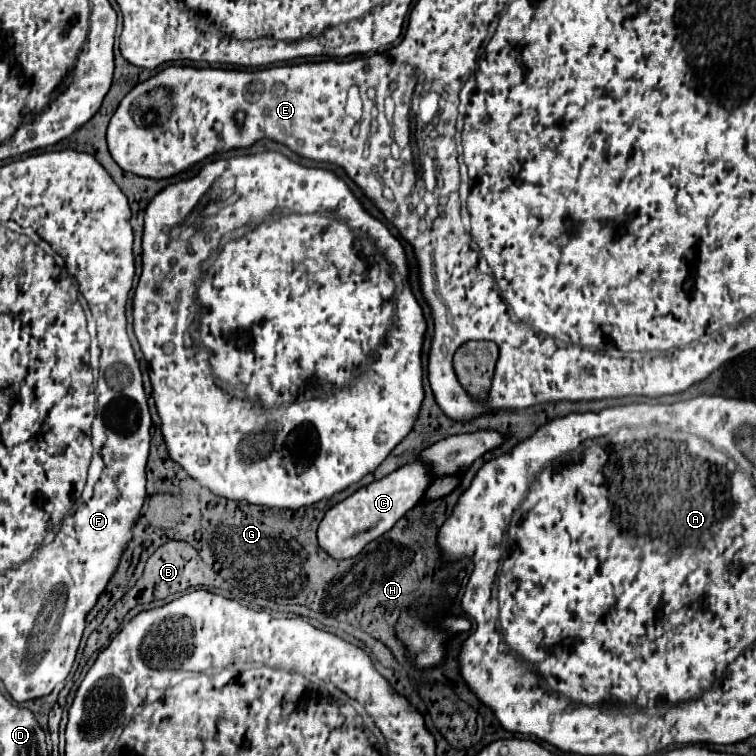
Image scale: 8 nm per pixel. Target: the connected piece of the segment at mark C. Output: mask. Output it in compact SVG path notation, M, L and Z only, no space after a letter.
M413 461L409 465L403 465L401 469L389 473L387 477L361 487L353 495L349 495L345 501L331 507L323 521L319 523L317 537L323 551L327 551L333 559L351 559L363 551L363 547L383 533L387 529L393 529L393 525L417 503L421 501L425 489L429 487L431 477L427 467L421 461Z

